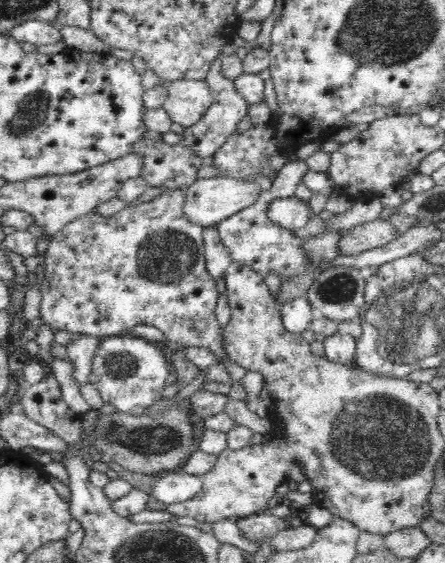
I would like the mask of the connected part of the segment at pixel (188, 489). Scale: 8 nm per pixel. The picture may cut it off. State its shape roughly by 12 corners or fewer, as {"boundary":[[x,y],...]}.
{"boundary":[[175,470],[154,475],[149,495],[171,505],[201,490],[202,476]]}

